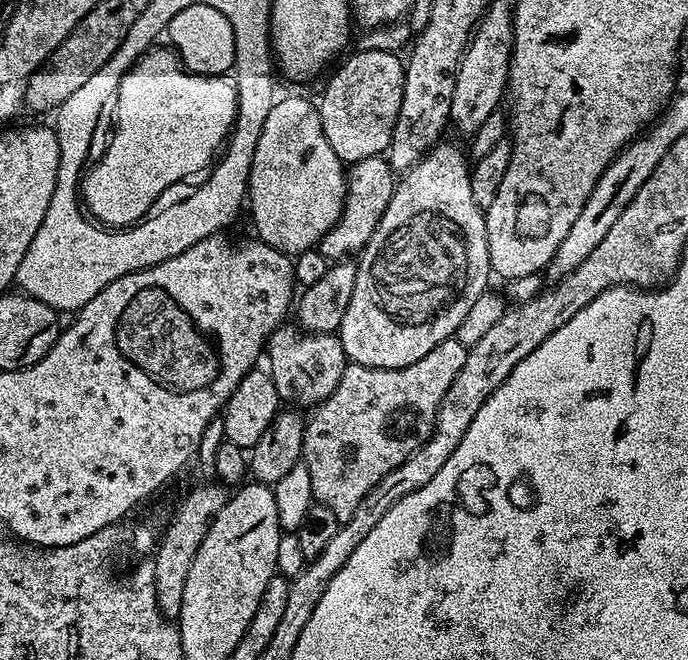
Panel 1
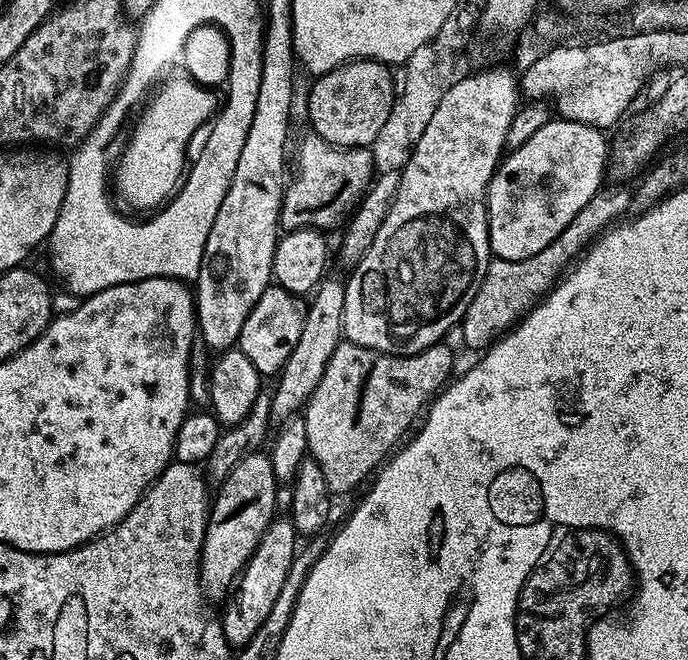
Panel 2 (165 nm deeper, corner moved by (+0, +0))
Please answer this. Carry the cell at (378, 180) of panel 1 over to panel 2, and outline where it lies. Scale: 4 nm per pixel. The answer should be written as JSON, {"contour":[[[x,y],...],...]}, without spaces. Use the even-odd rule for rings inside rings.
{"contour":[[[315,134],[309,137],[300,148],[300,165],[296,168],[296,177],[293,180],[291,177],[284,189],[284,201],[280,207],[280,227],[284,232],[294,232],[298,228],[325,230],[324,228],[338,227],[339,229],[349,213],[359,205],[361,196],[368,191],[368,185],[374,179],[371,147],[345,150],[328,144]]]}

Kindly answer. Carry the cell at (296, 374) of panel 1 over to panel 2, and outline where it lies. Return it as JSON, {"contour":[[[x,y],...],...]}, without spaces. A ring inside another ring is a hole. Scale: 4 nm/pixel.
{"contour":[[[269,286],[262,298],[258,298],[254,310],[250,310],[250,318],[246,318],[242,326],[238,347],[242,354],[246,354],[246,358],[250,358],[250,362],[254,362],[261,377],[275,377],[283,369],[286,358],[290,358],[294,346],[298,346],[305,309],[296,300],[299,299],[284,288]]]}

